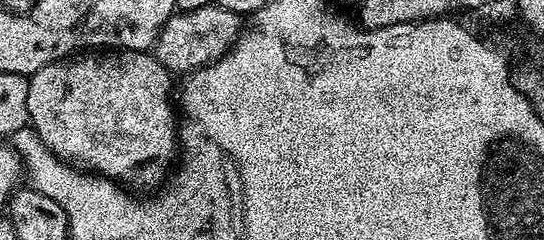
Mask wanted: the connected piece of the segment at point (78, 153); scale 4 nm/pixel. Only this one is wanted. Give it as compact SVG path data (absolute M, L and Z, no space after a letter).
M120 49L74 53L68 59L43 65L43 69L28 76L29 123L47 149L61 159L92 169L96 174L104 175L134 192L149 193L166 182L179 151L175 83L169 79L172 79L171 72L151 53Z

